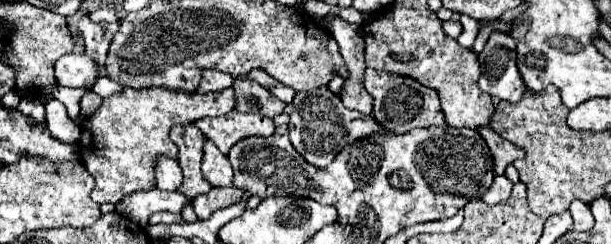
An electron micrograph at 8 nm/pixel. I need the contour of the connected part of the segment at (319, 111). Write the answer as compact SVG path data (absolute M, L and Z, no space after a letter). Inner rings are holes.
M314 87L314 91L298 91L292 101L290 113L290 141L296 151L314 167L328 167L332 159L348 145L358 139L386 133L386 129L372 117L344 107L342 99L328 87Z

